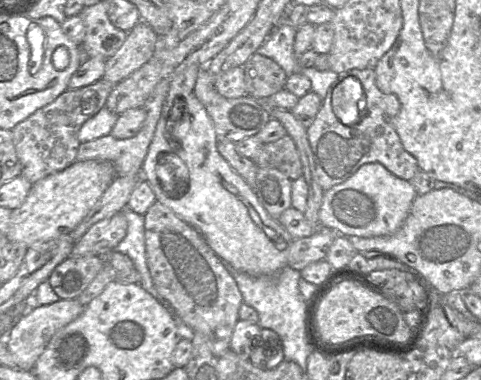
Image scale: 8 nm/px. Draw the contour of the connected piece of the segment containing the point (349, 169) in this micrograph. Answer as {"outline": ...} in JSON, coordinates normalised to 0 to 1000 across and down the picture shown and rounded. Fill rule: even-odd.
{"outline":[[[732,182],[705,195],[682,232],[653,321],[638,337],[638,361],[655,429],[655,471],[672,503],[713,482],[763,429],[786,426],[821,463],[848,476],[873,450],[865,416],[840,392],[830,355],[811,321],[830,292],[827,258],[815,247],[794,245],[784,229],[778,182]],[[721,203],[736,203],[748,213],[761,266],[761,300],[734,332],[711,326],[690,289],[692,237]]]}

